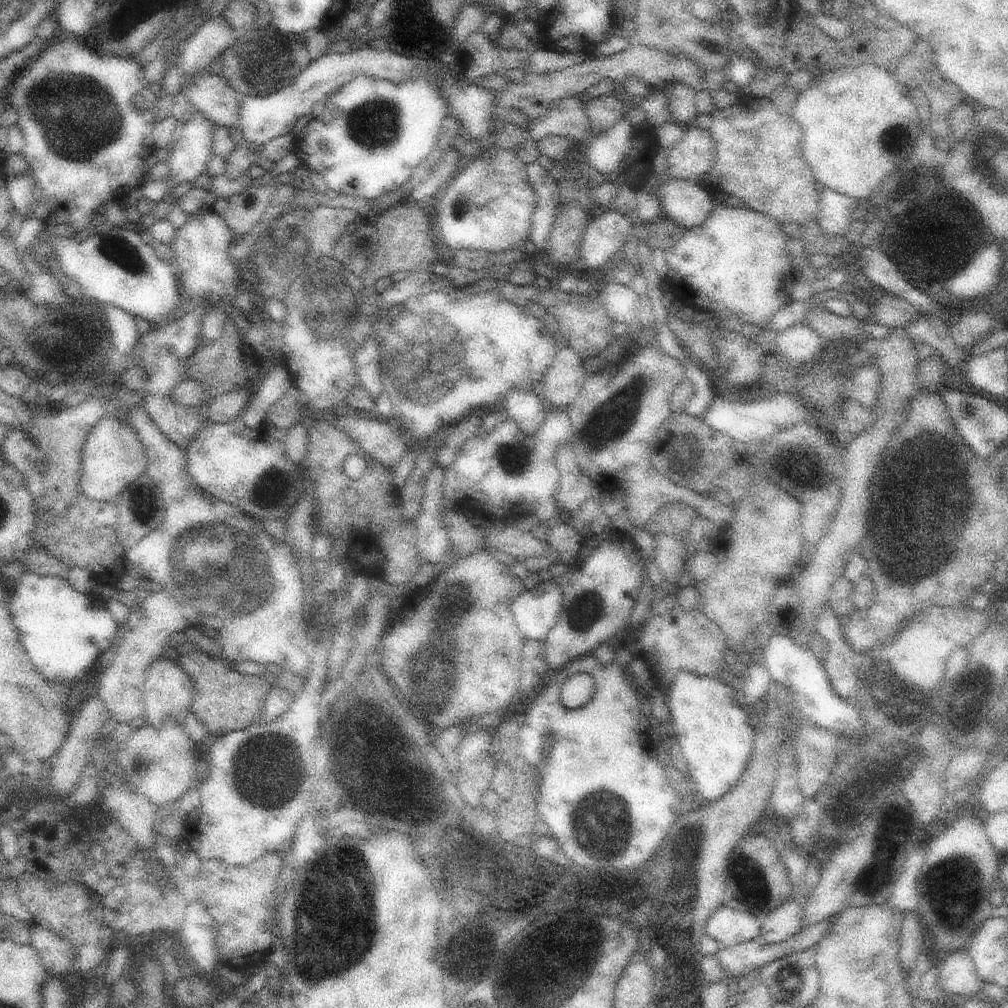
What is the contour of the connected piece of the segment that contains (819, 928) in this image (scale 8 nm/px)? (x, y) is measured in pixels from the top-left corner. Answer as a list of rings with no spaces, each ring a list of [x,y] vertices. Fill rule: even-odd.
[[[821,920],[821,922],[817,922],[817,924],[809,926],[809,928],[805,928],[805,930],[799,932],[797,936],[785,940],[783,944],[767,944],[767,942],[759,936],[759,938],[755,938],[755,940],[741,942],[741,944],[735,944],[735,946],[731,946],[731,948],[719,948],[713,956],[719,960],[721,968],[725,970],[725,976],[733,976],[733,978],[737,978],[737,976],[747,976],[747,974],[751,974],[751,972],[755,972],[755,970],[765,968],[767,964],[771,964],[771,962],[775,962],[775,960],[787,958],[787,956],[791,956],[791,954],[795,954],[795,952],[811,950],[813,944],[819,944],[821,938],[827,936],[829,928],[831,928],[831,920]]]

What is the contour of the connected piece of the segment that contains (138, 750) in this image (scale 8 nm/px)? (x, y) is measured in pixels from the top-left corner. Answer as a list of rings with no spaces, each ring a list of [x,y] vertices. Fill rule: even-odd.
[[[165,720],[159,730],[145,722],[117,746],[117,764],[125,776],[125,782],[131,790],[147,796],[157,806],[157,810],[163,808],[167,802],[177,802],[189,788],[195,788],[199,784],[197,752],[201,750],[201,746],[191,742],[185,728],[175,720]]]

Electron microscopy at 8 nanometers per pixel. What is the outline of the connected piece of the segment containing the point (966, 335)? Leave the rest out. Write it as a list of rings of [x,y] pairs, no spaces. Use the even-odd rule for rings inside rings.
[[[983,310],[963,314],[959,320],[955,318],[955,322],[949,326],[955,346],[959,346],[961,350],[969,350],[979,340],[987,340],[987,334],[991,332],[991,322],[991,316],[987,316]]]

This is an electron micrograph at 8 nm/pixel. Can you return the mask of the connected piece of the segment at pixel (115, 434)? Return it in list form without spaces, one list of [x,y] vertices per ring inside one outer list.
[[[107,414],[103,420],[99,420],[91,432],[85,438],[85,444],[81,448],[81,492],[89,500],[99,500],[99,502],[111,502],[115,504],[121,496],[121,492],[137,478],[145,474],[147,468],[147,458],[145,458],[145,448],[141,446],[141,440],[133,426],[117,416],[117,414]]]

